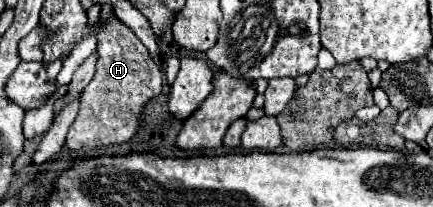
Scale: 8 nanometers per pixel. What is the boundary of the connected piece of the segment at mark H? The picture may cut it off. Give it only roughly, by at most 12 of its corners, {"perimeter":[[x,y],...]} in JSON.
{"perimeter":[[115,16],[65,148],[125,144],[161,68]]}

